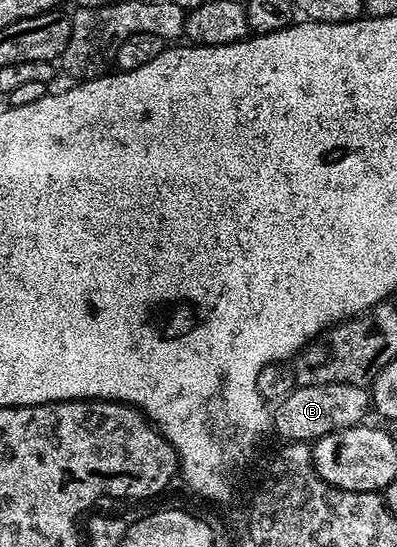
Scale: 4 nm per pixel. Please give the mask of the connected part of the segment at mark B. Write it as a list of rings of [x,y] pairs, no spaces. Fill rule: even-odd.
[[[327,383],[326,385],[298,385],[282,401],[276,402],[271,413],[271,429],[286,442],[312,443],[318,437],[340,429],[350,429],[366,420],[365,412],[371,409],[371,393],[366,386],[351,383]]]

